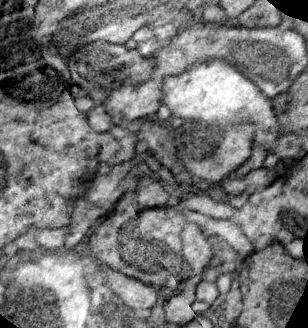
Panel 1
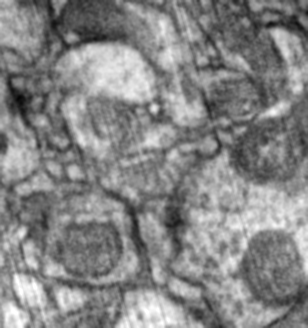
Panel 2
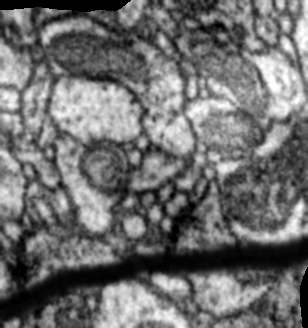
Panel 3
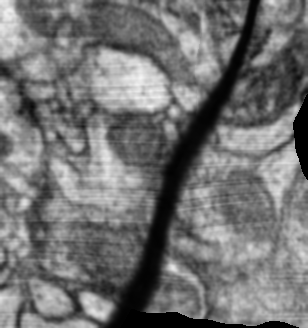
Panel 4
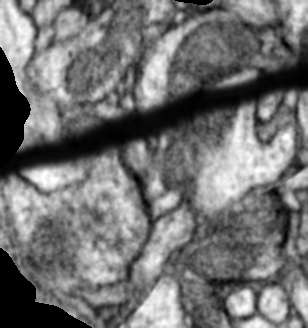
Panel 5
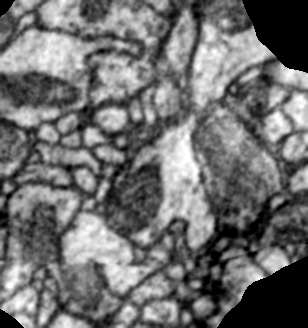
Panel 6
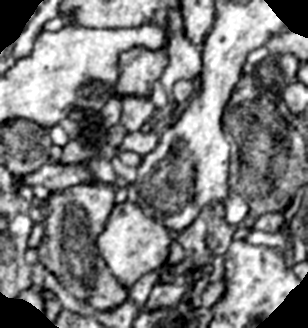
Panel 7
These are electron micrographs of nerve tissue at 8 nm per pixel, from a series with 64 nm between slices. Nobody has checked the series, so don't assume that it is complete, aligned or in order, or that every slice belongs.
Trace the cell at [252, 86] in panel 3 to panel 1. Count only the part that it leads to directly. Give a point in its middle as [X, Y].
[77, 14]

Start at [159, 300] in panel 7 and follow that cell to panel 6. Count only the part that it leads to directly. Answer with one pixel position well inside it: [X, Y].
[167, 311]

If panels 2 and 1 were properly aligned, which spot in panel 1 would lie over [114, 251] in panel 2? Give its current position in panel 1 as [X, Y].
[124, 235]

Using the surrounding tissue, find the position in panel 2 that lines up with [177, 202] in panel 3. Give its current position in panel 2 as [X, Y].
[187, 160]

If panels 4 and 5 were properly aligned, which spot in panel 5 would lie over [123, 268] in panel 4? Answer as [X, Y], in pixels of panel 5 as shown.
[212, 264]

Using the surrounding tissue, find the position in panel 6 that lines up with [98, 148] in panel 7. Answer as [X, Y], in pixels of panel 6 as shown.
[71, 153]

